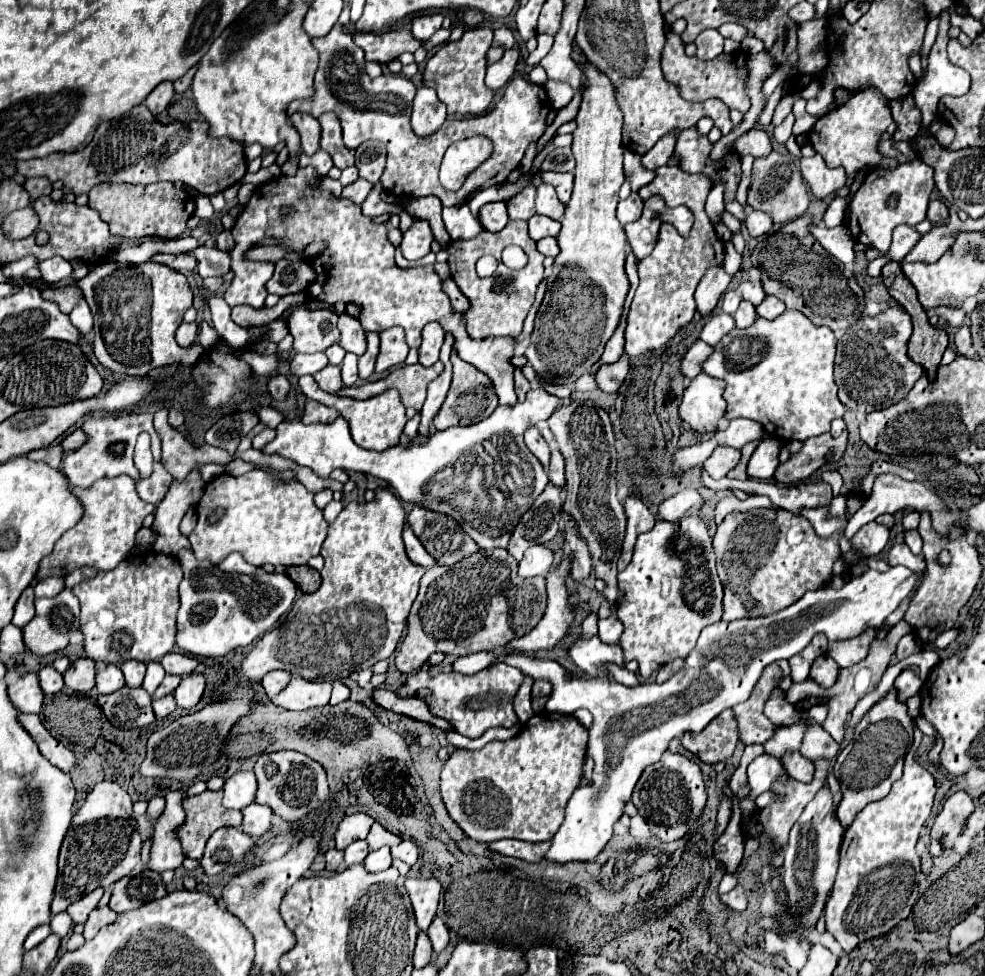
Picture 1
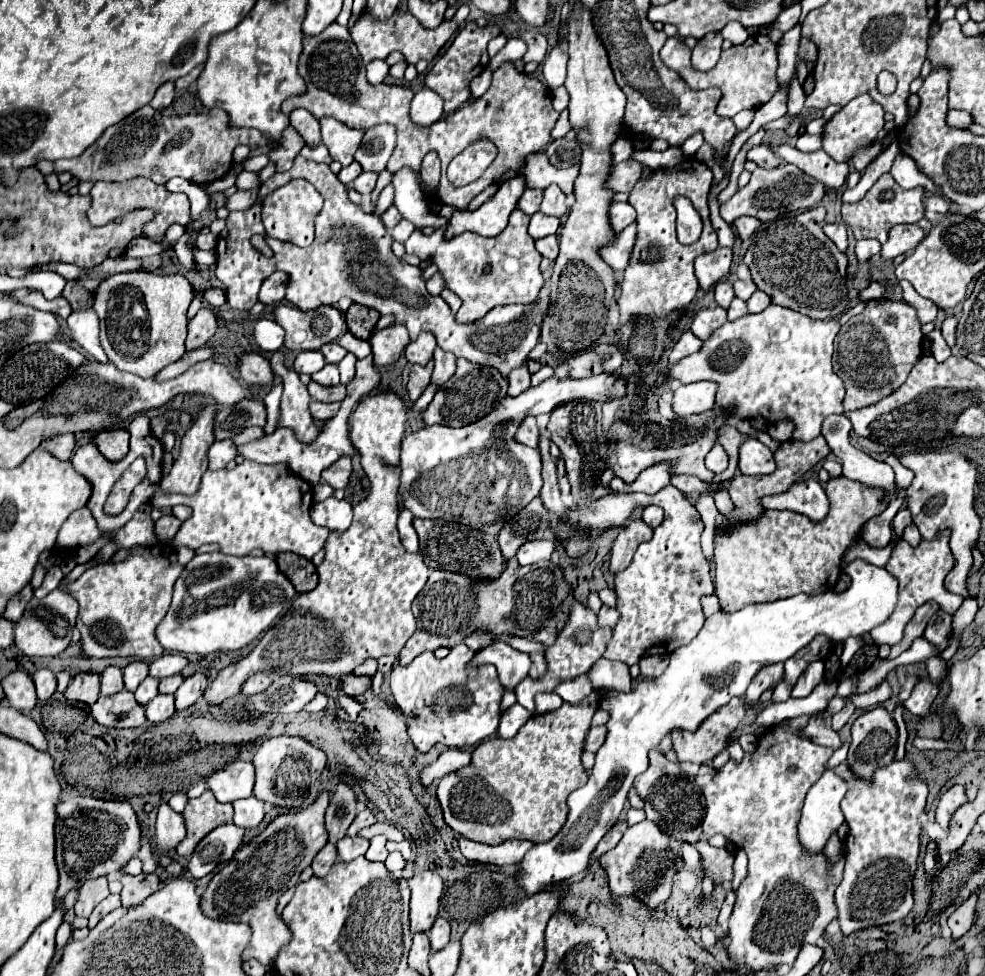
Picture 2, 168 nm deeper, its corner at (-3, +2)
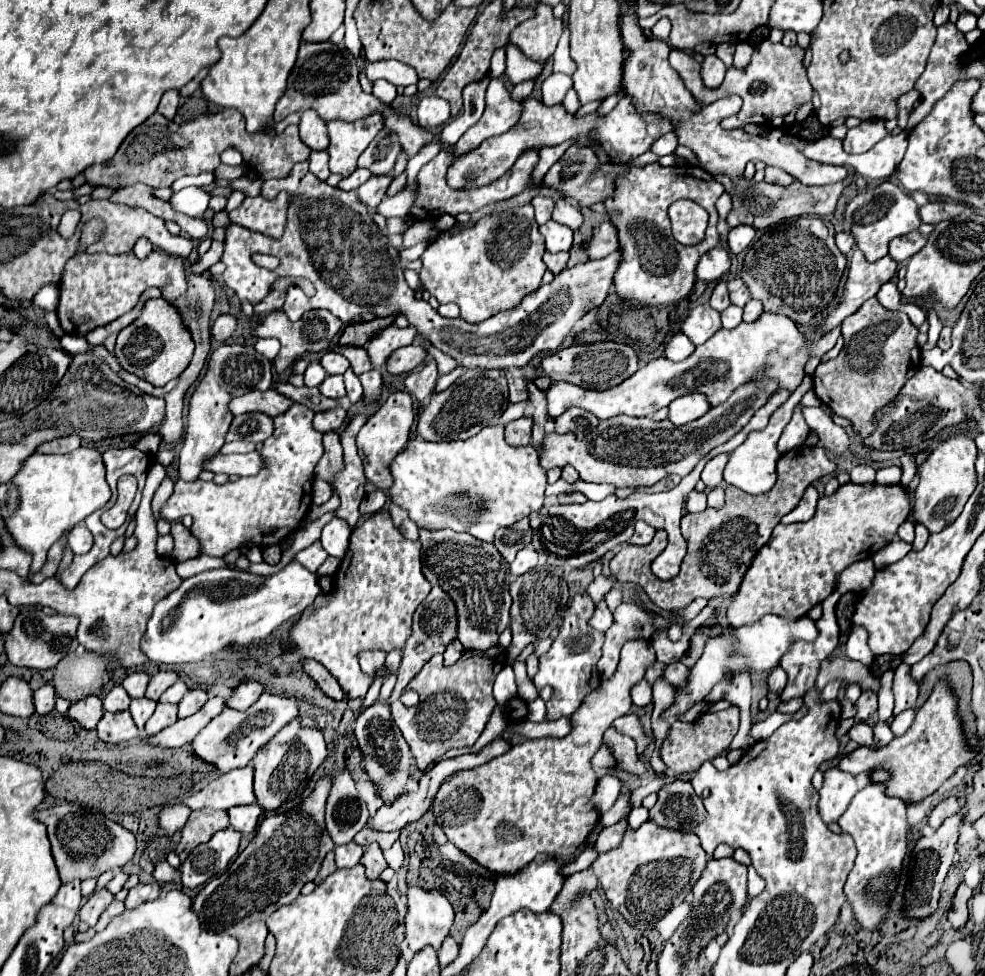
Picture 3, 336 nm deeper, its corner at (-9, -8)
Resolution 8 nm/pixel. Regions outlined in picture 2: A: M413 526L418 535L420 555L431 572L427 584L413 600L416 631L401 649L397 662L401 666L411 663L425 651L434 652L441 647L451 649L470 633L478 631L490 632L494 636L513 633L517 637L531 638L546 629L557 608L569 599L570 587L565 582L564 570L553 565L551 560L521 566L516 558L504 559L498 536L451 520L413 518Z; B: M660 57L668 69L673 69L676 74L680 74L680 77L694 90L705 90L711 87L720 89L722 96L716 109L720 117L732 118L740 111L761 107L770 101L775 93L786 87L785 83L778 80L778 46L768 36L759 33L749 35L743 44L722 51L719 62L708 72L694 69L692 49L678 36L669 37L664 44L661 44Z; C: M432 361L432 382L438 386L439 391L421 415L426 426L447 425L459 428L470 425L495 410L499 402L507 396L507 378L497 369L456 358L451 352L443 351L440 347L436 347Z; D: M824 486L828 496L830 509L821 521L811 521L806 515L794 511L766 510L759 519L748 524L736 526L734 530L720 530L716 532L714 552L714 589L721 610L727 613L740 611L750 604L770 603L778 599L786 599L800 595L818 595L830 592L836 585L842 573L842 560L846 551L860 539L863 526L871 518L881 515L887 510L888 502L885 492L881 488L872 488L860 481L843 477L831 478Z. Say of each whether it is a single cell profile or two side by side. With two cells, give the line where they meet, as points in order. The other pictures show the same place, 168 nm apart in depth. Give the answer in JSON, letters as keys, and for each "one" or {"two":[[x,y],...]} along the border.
{"A":{"two":[[506,560],[503,571],[493,579],[473,580],[458,572],[441,569],[431,571]]},"B":"one","C":{"two":[[456,358],[454,372],[439,389]]},"D":"one"}

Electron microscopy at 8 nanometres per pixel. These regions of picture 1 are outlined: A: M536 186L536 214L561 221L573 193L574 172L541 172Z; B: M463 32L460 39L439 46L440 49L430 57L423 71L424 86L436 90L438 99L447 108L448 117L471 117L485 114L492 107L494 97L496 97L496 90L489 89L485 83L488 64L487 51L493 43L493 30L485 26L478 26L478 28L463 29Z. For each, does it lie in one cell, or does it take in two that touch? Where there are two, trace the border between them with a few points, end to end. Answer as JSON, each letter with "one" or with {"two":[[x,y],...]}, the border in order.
{"A":{"two":[[538,180],[550,184],[554,188],[557,198],[565,205]]},"B":"one"}

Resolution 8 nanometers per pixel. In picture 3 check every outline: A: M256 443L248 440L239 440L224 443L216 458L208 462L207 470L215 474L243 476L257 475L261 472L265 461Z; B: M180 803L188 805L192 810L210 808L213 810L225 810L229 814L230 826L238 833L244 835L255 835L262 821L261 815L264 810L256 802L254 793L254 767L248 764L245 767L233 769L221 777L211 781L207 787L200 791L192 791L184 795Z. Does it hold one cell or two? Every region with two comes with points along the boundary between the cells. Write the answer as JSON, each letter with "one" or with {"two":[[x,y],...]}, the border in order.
{"A":{"two":[[255,450],[228,454],[219,452]]},"B":{"two":[[255,802],[231,806],[227,811]]}}

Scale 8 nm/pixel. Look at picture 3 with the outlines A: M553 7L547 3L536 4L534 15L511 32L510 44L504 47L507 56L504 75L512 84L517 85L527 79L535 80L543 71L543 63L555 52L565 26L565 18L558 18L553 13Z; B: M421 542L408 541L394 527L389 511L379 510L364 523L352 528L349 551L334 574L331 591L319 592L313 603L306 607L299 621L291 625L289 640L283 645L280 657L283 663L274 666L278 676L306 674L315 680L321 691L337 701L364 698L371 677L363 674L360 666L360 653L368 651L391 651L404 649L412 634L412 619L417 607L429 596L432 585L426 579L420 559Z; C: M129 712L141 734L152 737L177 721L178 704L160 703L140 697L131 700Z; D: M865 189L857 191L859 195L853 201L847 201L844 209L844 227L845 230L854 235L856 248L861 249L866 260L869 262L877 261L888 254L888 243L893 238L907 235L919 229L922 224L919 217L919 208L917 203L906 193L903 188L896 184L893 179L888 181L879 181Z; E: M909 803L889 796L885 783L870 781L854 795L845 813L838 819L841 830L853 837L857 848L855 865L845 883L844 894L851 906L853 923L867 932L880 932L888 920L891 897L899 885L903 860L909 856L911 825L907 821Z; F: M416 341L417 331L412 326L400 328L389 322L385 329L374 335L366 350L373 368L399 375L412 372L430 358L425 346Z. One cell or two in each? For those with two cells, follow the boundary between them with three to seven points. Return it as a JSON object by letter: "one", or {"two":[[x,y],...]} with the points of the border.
{"A":{"two":[[510,44],[512,43],[517,46],[531,59],[542,63]]},"B":{"two":[[304,673],[302,661],[305,658],[316,660],[338,682],[340,688],[350,699]]},"C":{"two":[[158,702],[143,725],[143,733]]},"D":"one","E":"one","F":{"two":[[415,342],[400,346],[388,358],[385,368]]}}

